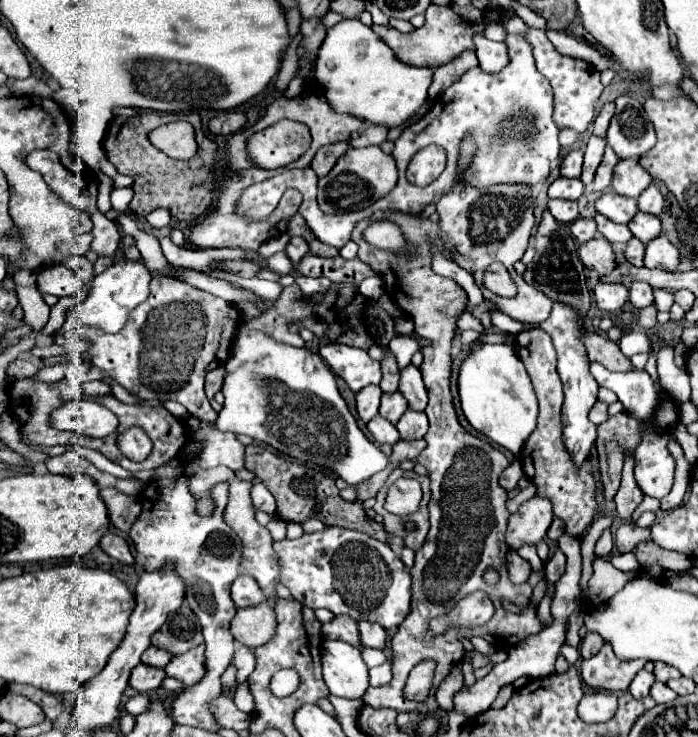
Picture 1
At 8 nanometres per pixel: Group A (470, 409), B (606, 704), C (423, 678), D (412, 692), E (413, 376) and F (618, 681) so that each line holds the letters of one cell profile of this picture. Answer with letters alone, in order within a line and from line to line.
A
B
C D
E
F

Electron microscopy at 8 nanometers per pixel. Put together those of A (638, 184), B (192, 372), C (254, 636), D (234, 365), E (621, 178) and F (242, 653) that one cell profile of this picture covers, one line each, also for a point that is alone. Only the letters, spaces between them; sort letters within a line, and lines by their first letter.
A E
B
C
D
F

